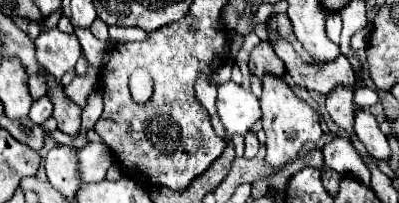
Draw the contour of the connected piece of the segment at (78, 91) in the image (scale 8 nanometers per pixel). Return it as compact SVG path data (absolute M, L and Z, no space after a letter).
M89 65L89 71L87 71L85 77L79 77L79 75L77 75L77 77L73 79L73 83L65 87L67 97L73 99L75 103L79 103L79 107L83 107L85 101L87 101L87 95L89 95L91 89L95 87L95 83L97 83L97 69L95 69L93 65Z

